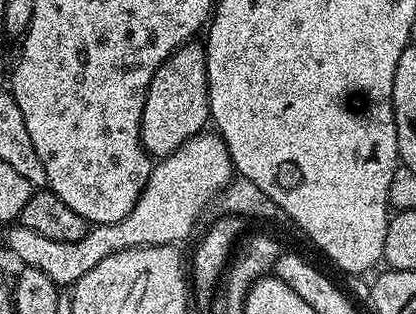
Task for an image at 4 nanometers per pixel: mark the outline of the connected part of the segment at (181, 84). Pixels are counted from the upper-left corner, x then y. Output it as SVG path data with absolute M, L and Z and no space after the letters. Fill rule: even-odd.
M192 39L179 46L171 56L157 67L145 95L145 107L141 115L141 139L143 148L152 158L167 157L181 143L193 139L208 128L211 115L207 90L207 50L198 40Z

